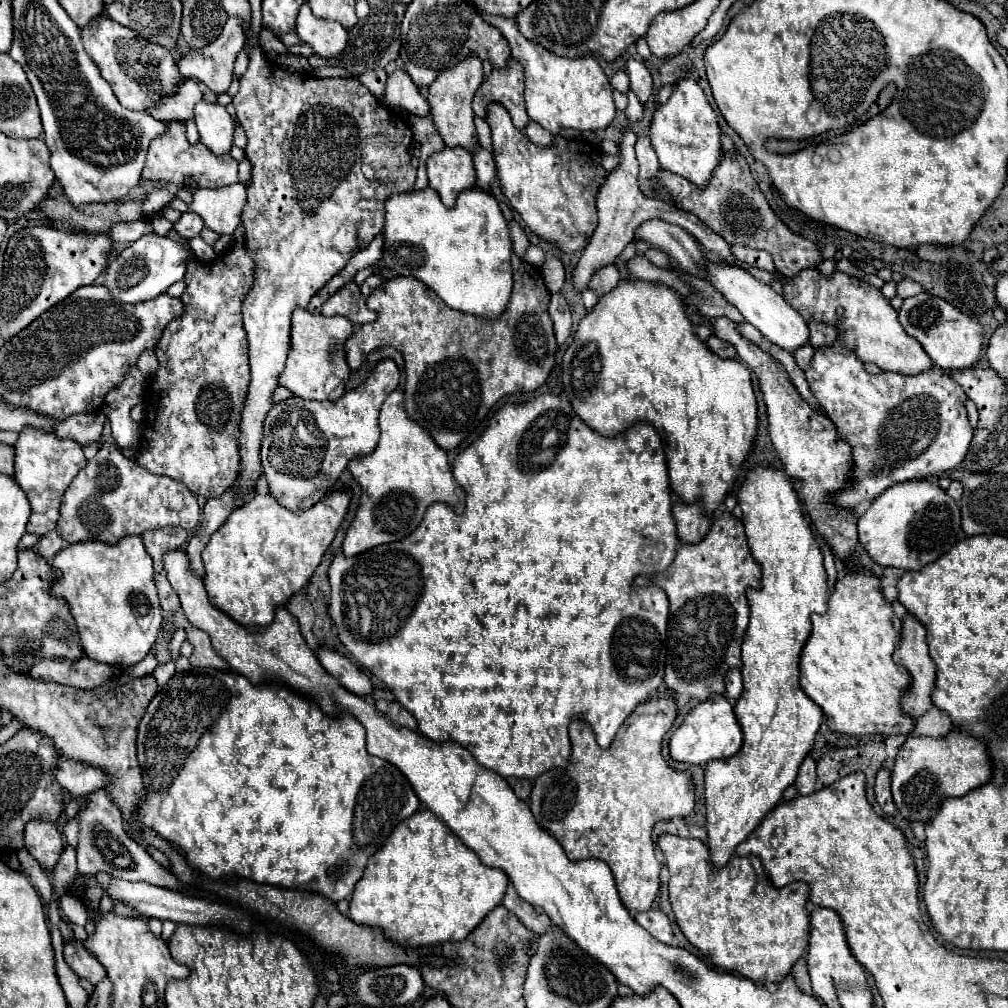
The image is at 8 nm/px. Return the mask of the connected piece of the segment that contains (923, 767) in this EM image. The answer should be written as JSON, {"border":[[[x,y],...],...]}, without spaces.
{"border":[[[954,728],[940,738],[912,736],[900,748],[892,768],[894,802],[906,820],[926,824],[936,816],[946,798],[968,794],[970,790],[986,784],[992,776],[990,766],[992,762],[986,744],[978,736],[972,736],[960,728]]]}

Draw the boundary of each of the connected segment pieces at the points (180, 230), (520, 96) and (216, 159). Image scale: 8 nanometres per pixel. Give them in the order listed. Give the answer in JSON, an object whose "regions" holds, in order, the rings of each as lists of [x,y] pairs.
{"regions":[[[[190,210],[184,212],[184,214],[172,224],[172,230],[174,230],[176,234],[180,234],[182,238],[194,238],[194,236],[200,234],[202,228],[204,228],[202,218],[200,218],[198,214],[190,212]]],[[[510,60],[504,70],[494,70],[486,82],[474,94],[474,114],[484,118],[488,104],[502,104],[518,130],[524,130],[530,122],[524,106],[524,70],[518,60]]],[[[168,122],[166,136],[160,136],[150,144],[148,158],[142,170],[144,180],[154,182],[170,182],[184,186],[186,178],[196,178],[200,188],[222,188],[238,182],[238,162],[226,154],[226,156],[214,156],[208,152],[203,144],[190,144],[186,140],[186,126],[182,122]]]]}

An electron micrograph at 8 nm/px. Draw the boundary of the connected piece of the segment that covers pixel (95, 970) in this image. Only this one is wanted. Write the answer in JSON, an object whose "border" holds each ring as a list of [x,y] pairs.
{"border":[[[72,940],[64,946],[64,958],[66,958],[66,964],[80,976],[80,978],[86,978],[88,982],[92,982],[94,986],[106,978],[106,972],[102,968],[102,964],[96,960],[96,956],[92,956],[84,944],[80,940]]]}

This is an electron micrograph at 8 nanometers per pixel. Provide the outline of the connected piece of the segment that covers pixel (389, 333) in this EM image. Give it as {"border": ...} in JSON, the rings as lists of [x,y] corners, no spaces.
{"border":[[[512,256],[514,264],[514,290],[506,312],[496,318],[474,318],[470,314],[462,314],[458,310],[448,308],[426,284],[410,276],[398,276],[382,284],[374,290],[366,304],[370,310],[378,314],[376,322],[360,326],[350,340],[346,342],[346,362],[352,370],[358,370],[364,358],[382,346],[392,346],[402,352],[404,356],[404,408],[408,418],[416,420],[432,440],[442,450],[454,450],[488,414],[488,410],[506,394],[514,392],[532,392],[540,388],[552,368],[554,368],[554,354],[556,354],[556,338],[552,330],[552,320],[548,316],[548,302],[550,292],[544,286],[540,272]]]}

